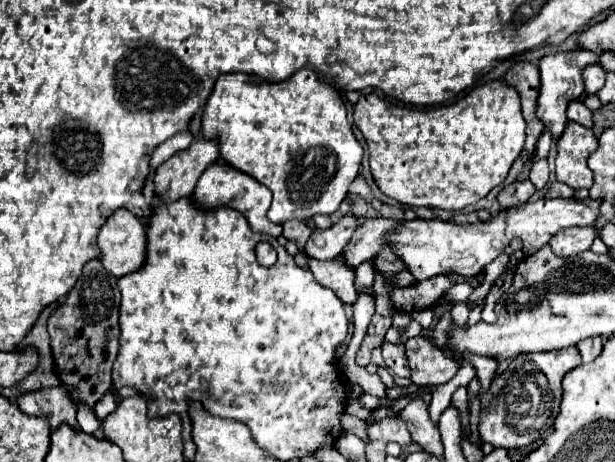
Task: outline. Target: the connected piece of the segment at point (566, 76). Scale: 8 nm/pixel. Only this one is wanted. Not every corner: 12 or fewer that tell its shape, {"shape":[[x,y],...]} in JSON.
{"shape":[[556,52],[540,60],[538,118],[558,138],[566,106],[584,94],[582,70],[594,52]]}

